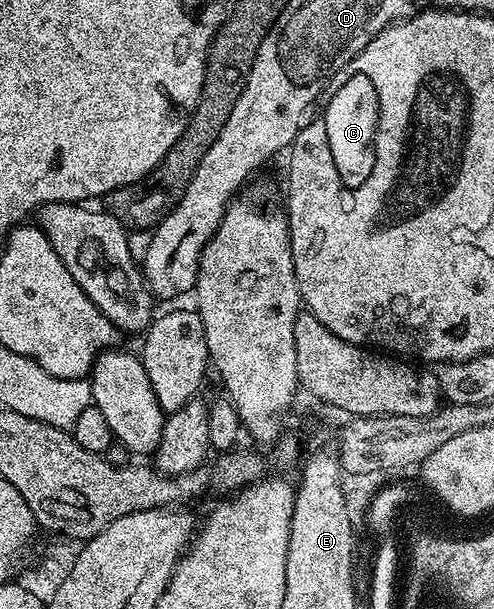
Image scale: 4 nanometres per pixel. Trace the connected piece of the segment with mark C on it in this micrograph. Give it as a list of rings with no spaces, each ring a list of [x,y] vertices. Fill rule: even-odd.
[[[366,77],[343,78],[339,82],[341,85],[332,93],[329,101],[324,101],[322,108],[328,112],[328,135],[332,143],[334,157],[330,157],[338,181],[346,181],[348,185],[358,185],[366,179],[372,167],[372,145],[374,145],[374,131],[376,131],[376,97],[372,91],[372,85]]]

